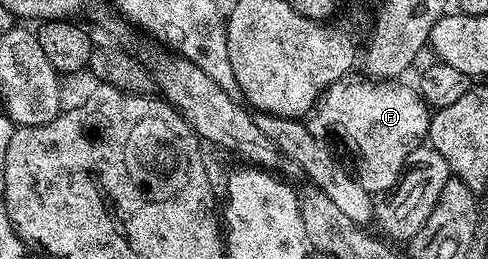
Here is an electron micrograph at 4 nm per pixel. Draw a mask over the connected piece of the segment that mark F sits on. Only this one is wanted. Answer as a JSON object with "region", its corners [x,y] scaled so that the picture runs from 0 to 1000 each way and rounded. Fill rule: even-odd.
{"region":[[[709,297],[691,320],[680,320],[650,386],[648,409],[629,459],[629,486],[643,521],[668,529],[684,521],[707,548],[707,568],[732,610],[732,660],[727,687],[740,703],[744,730],[773,761],[787,741],[803,734],[818,687],[818,637],[830,610],[873,548],[879,514],[881,417],[869,382],[842,332],[828,336],[822,313],[766,313],[754,297],[723,305]]]}

